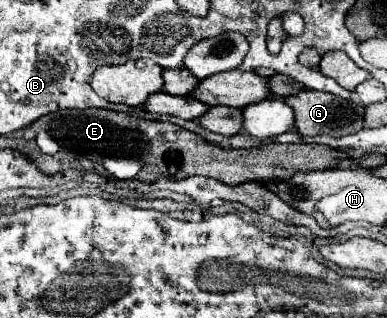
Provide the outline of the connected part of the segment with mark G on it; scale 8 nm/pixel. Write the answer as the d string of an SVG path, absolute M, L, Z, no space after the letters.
M302 89L294 95L284 97L286 105L294 109L294 125L300 135L330 135L330 137L342 137L356 133L364 127L364 105L356 101L346 101L338 95L332 93L322 93L322 91L310 91Z

